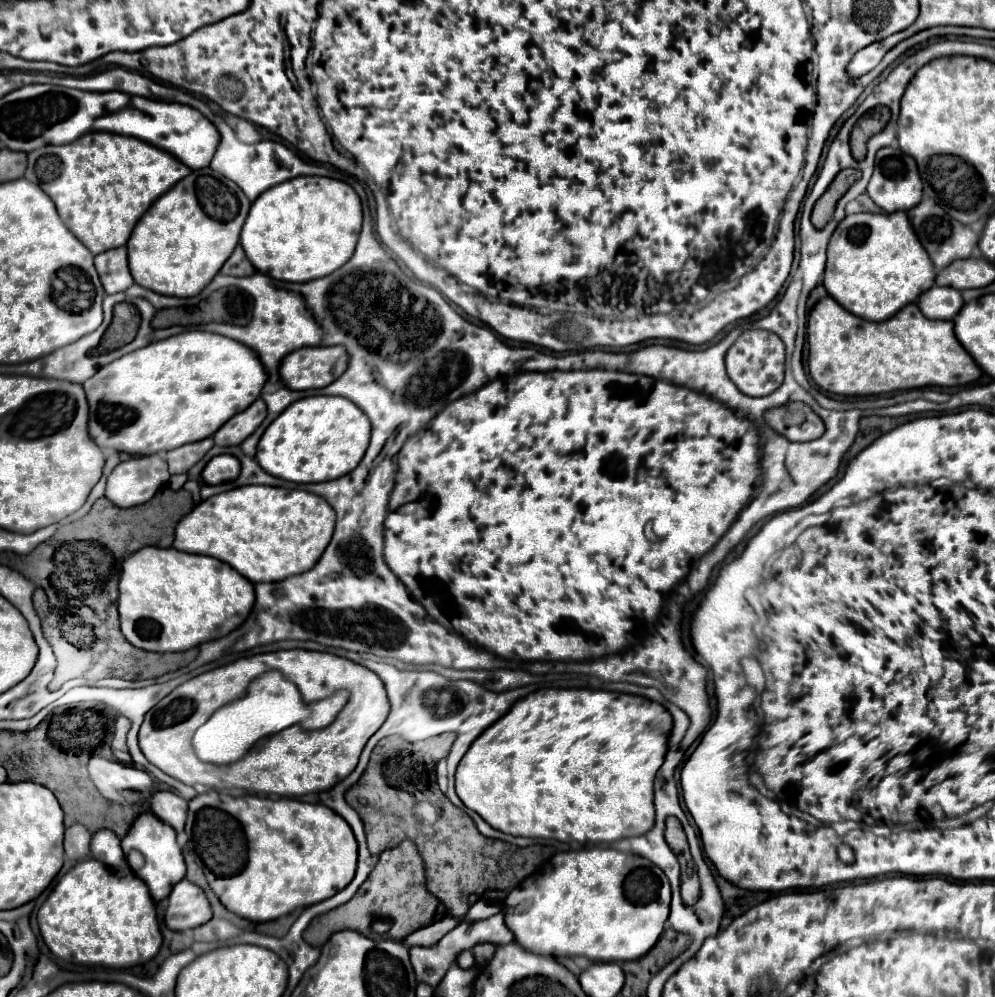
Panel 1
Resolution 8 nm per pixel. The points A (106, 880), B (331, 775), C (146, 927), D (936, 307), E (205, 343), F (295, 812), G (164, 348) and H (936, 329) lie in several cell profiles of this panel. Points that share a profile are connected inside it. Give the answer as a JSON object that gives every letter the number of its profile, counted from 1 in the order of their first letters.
{"A":1,"B":2,"C":1,"D":3,"E":4,"F":5,"G":4,"H":6}

